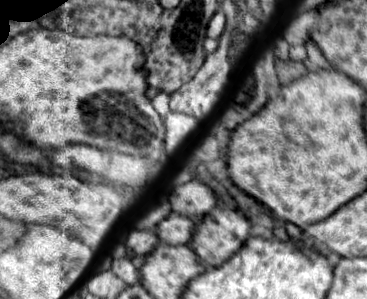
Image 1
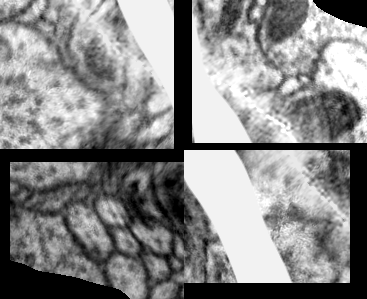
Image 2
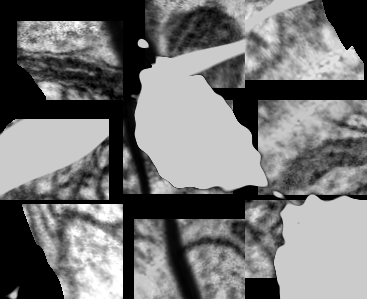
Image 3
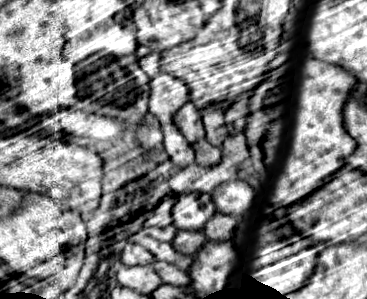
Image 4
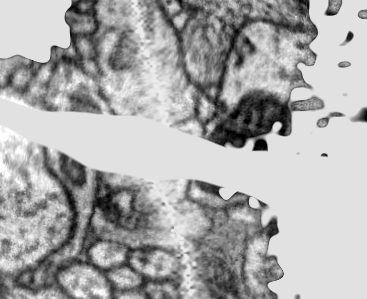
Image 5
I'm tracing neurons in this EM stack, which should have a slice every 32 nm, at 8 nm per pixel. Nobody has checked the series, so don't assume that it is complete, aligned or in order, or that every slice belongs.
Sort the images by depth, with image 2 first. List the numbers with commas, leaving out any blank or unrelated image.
2, 1, 4, 5, 3

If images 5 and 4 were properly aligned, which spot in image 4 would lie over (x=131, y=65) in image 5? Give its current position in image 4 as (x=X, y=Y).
(x=249, y=58)

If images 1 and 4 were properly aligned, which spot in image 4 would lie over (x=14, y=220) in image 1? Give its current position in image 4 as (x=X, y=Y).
(x=3, y=183)

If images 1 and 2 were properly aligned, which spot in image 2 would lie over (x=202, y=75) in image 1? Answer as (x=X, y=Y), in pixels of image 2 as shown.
(x=255, y=45)

